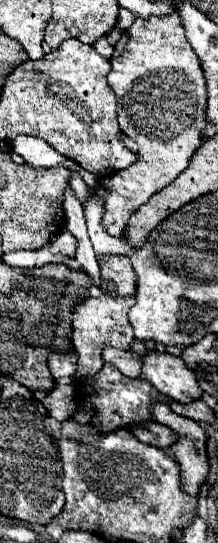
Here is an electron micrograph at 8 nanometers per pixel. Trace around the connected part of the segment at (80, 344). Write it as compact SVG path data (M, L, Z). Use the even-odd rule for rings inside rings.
M134 295L130 297L86 297L84 303L80 303L78 307L74 307L74 315L72 315L72 341L74 341L74 349L78 353L78 371L76 371L76 379L88 379L90 375L96 375L102 369L102 359L100 353L104 347L116 347L116 349L130 349L130 343L134 339L134 331L130 327L128 321L128 311L134 305Z

